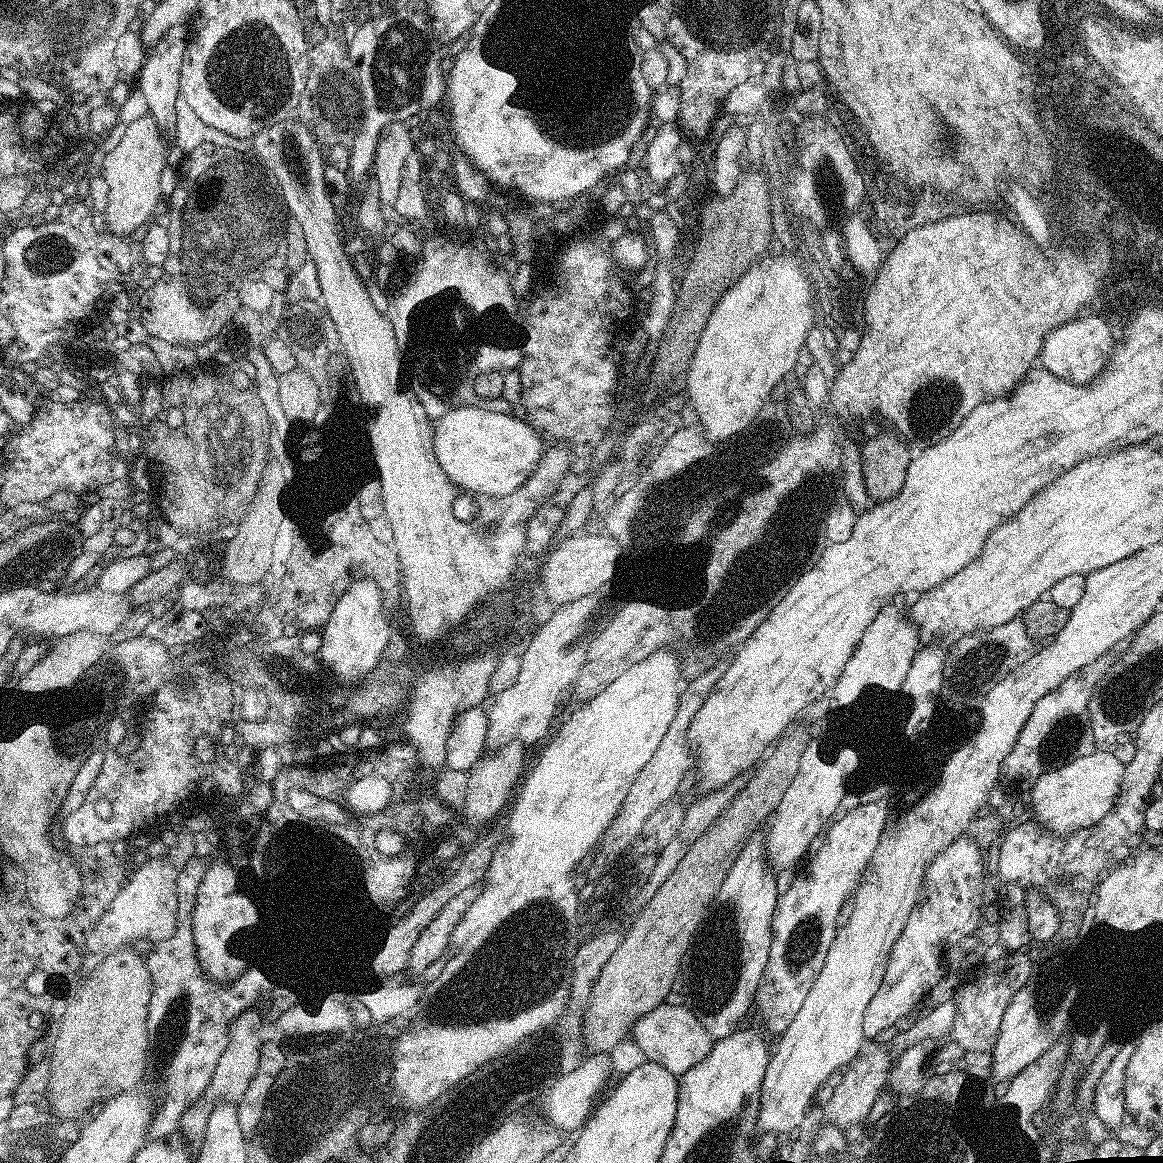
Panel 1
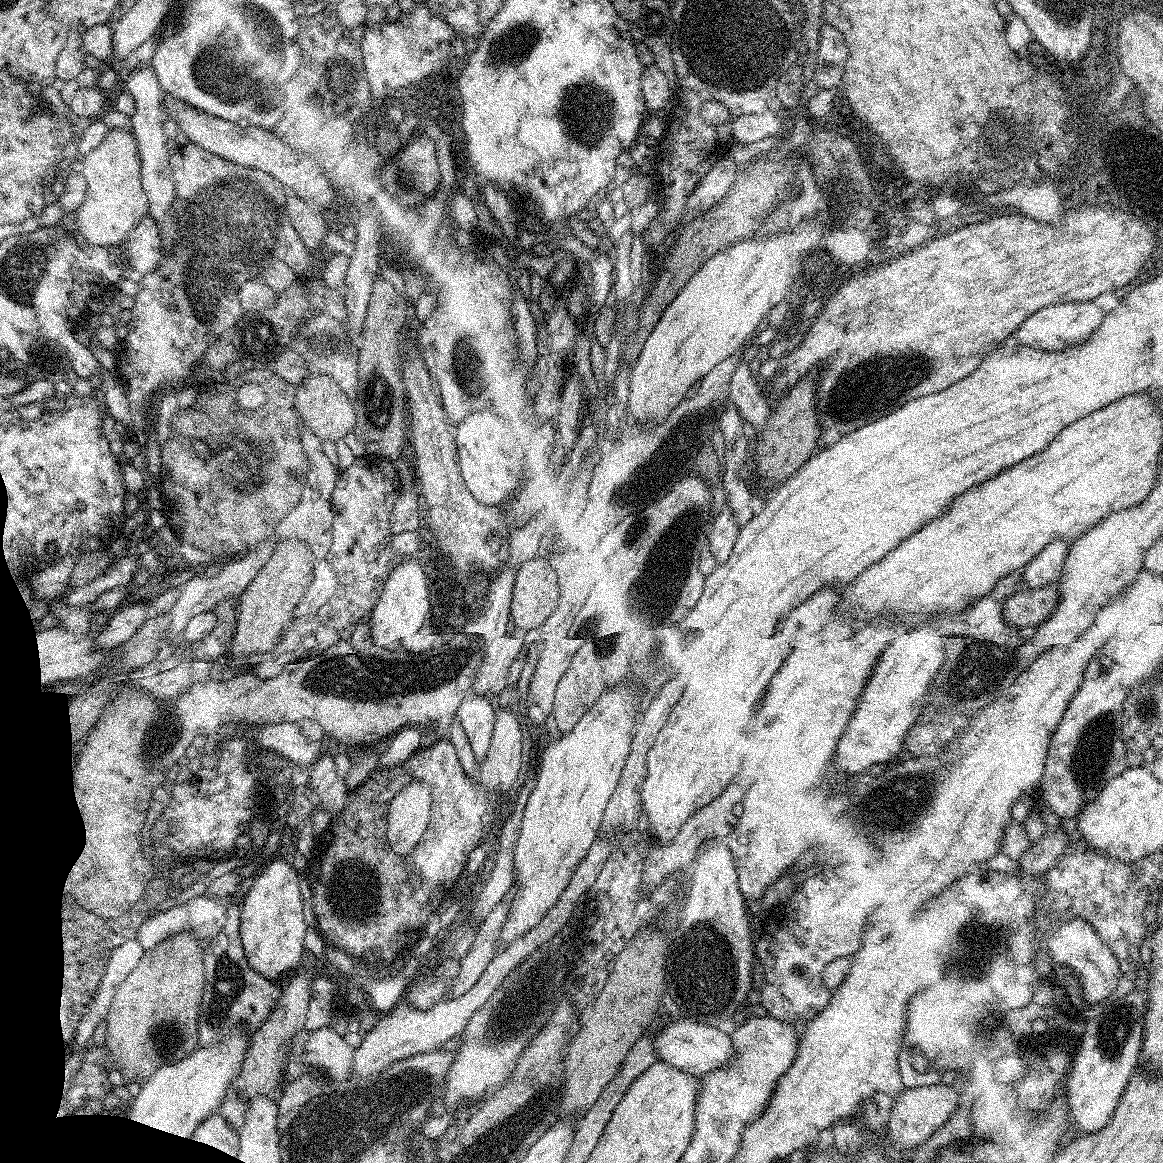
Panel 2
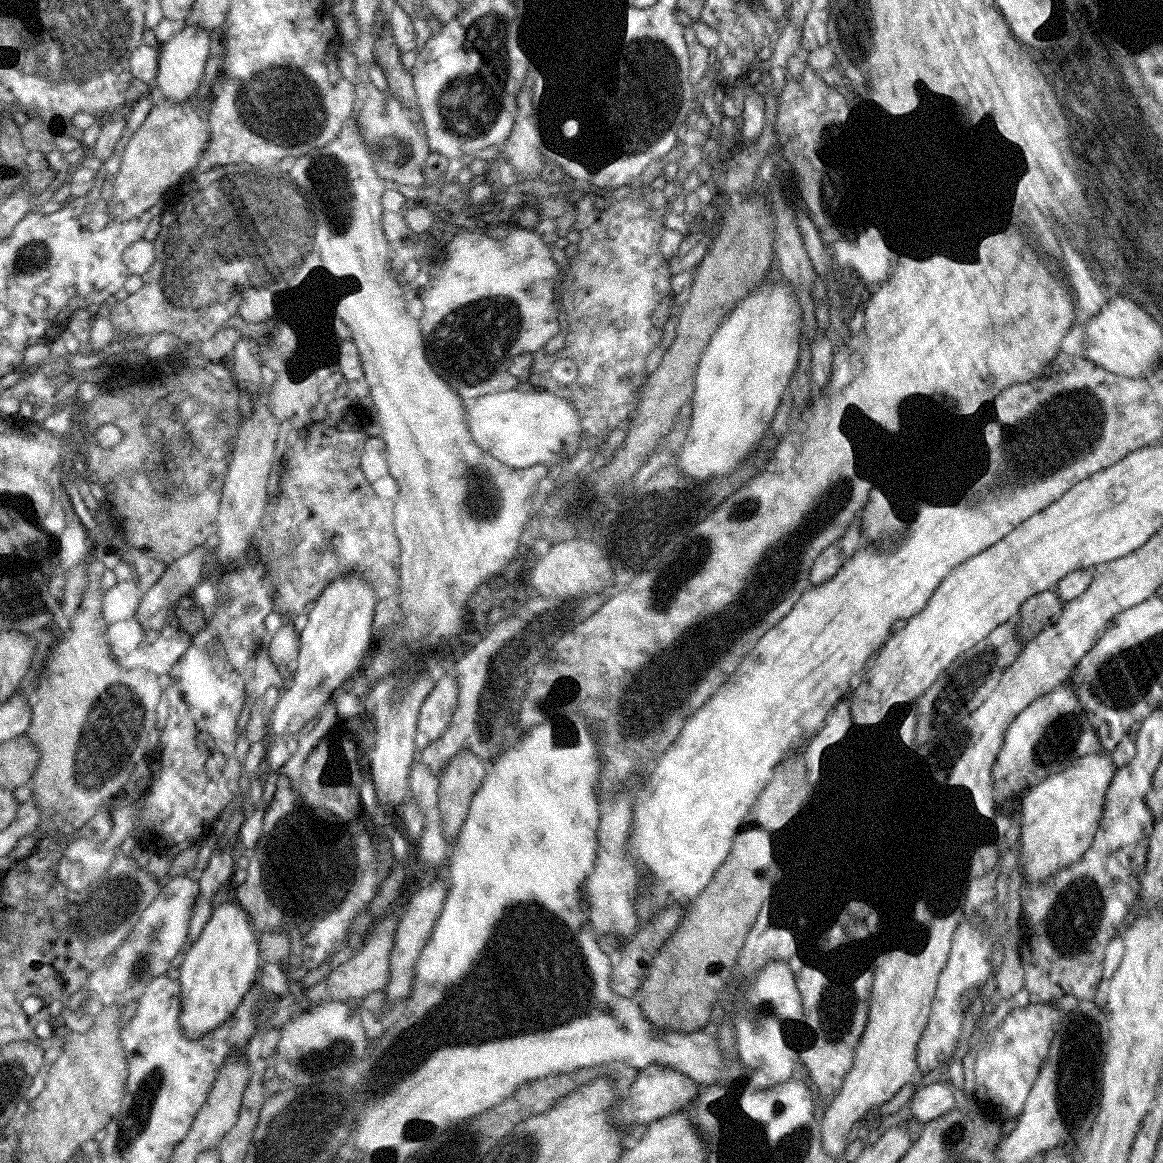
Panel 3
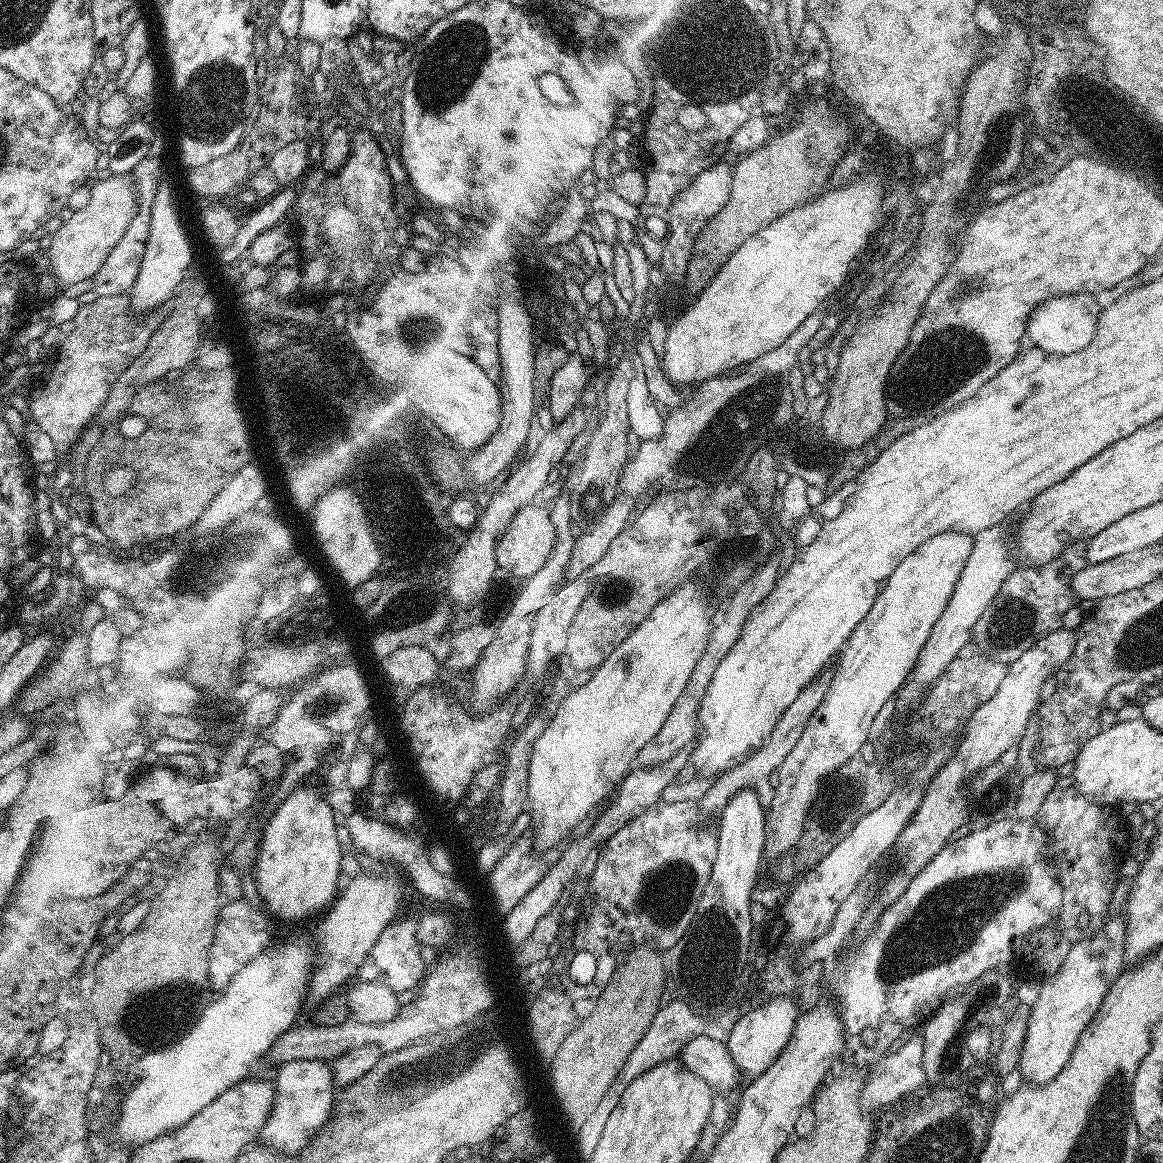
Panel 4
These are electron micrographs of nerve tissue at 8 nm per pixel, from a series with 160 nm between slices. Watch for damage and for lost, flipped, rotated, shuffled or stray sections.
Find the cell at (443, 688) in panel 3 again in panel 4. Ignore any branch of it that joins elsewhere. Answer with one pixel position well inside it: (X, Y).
(413, 668)

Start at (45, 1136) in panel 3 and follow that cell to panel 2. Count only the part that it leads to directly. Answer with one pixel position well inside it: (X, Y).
(156, 1018)

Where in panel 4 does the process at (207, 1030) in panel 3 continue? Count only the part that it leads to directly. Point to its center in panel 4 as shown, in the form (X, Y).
(297, 865)

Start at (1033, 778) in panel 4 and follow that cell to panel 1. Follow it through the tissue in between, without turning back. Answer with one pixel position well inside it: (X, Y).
(985, 830)

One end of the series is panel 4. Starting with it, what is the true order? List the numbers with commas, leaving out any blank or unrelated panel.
4, 2, 1, 3

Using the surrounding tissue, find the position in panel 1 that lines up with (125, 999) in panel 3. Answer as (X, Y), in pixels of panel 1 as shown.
(131, 977)

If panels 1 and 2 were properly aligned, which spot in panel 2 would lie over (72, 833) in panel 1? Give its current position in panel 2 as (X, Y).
(141, 853)

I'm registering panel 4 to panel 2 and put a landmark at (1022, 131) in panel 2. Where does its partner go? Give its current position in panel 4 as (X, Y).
(1012, 109)

